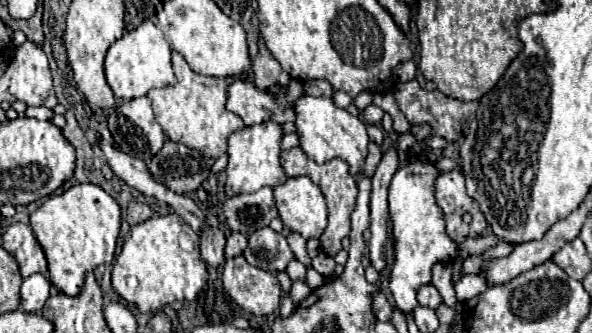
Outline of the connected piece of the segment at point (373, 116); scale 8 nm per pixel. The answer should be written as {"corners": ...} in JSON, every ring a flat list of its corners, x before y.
{"corners":[[368,105,368,107,362,111,364,121,366,121,366,123,374,123,374,125,378,125,378,123,380,123,382,115,384,115,384,111,382,111,380,107,376,107,376,105]]}

